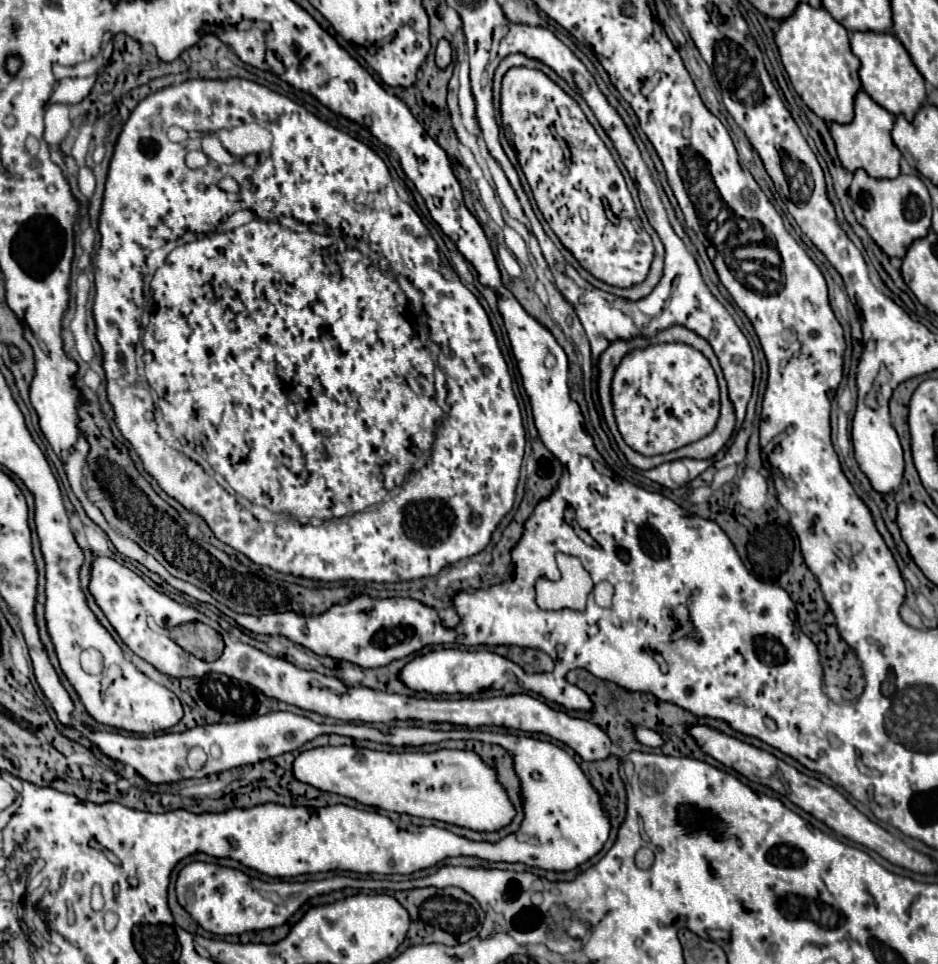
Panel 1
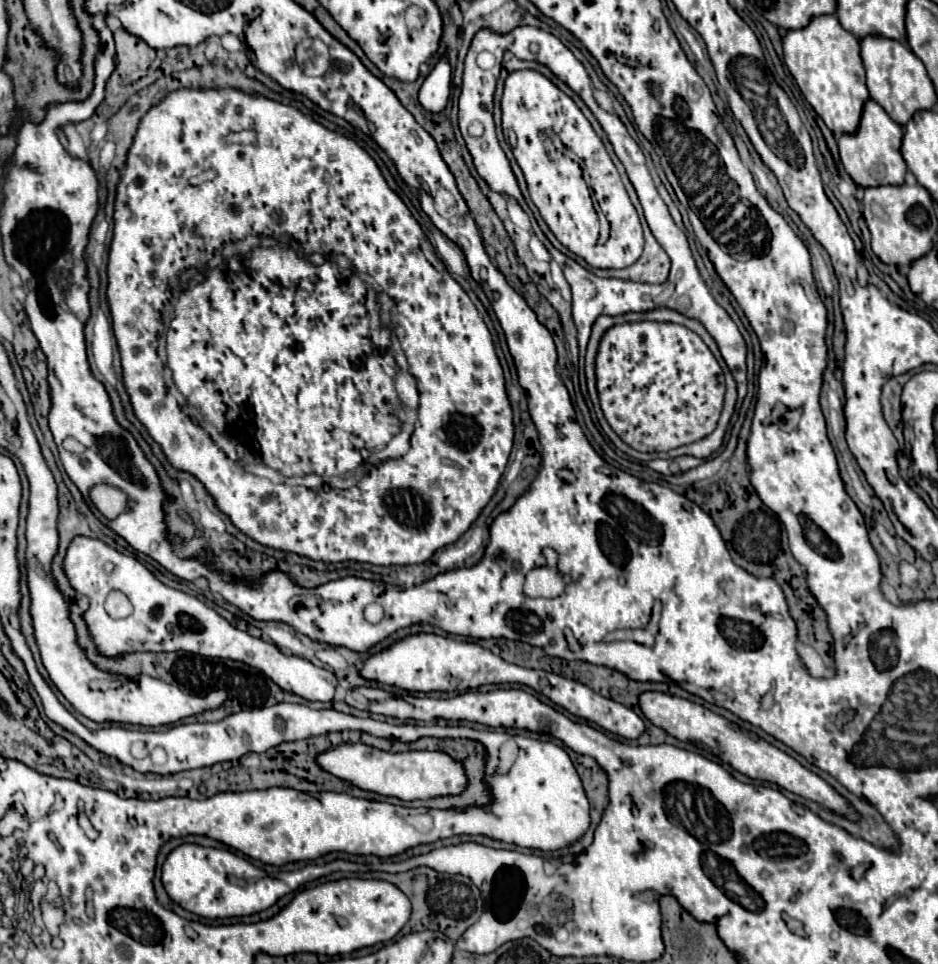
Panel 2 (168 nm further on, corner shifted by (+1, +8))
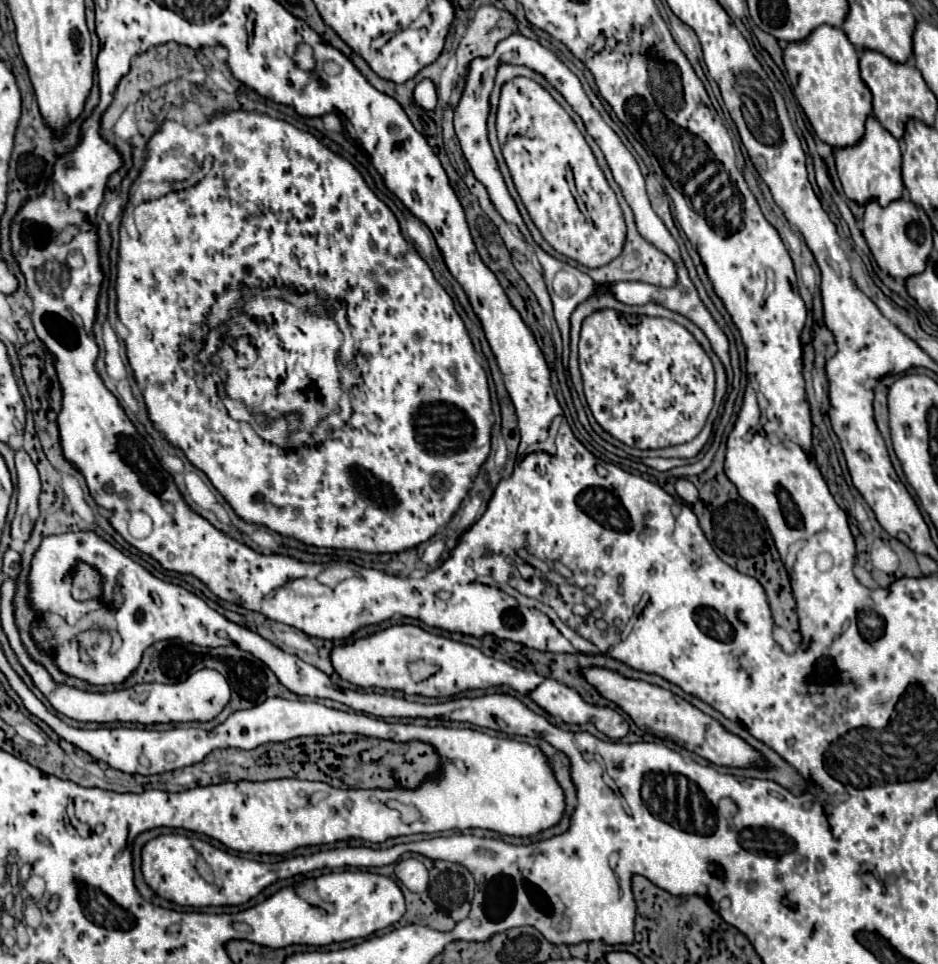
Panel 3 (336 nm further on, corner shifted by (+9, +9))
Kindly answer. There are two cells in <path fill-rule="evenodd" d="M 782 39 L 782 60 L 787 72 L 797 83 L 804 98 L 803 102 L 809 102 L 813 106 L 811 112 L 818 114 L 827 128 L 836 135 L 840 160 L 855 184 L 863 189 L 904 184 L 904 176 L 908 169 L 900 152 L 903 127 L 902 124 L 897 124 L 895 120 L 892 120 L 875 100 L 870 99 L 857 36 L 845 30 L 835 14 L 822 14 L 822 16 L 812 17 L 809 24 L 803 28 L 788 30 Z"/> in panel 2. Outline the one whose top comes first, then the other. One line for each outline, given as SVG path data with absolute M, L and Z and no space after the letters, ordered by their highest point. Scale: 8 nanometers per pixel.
M822 14L812 17L803 28L788 30L782 39L782 60L798 85L803 102L813 106L811 112L818 114L836 137L856 132L863 105L870 99L857 36L845 30L835 14Z
M875 100L865 101L857 131L837 137L840 160L855 184L863 189L904 184L904 176L908 169L900 152L902 136L902 124L892 120Z

